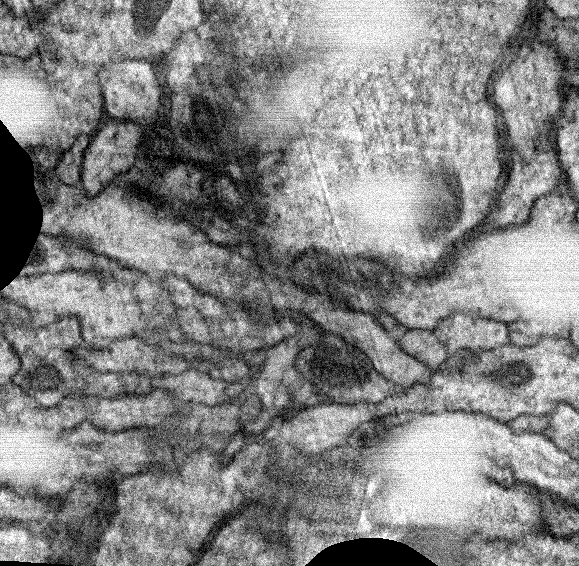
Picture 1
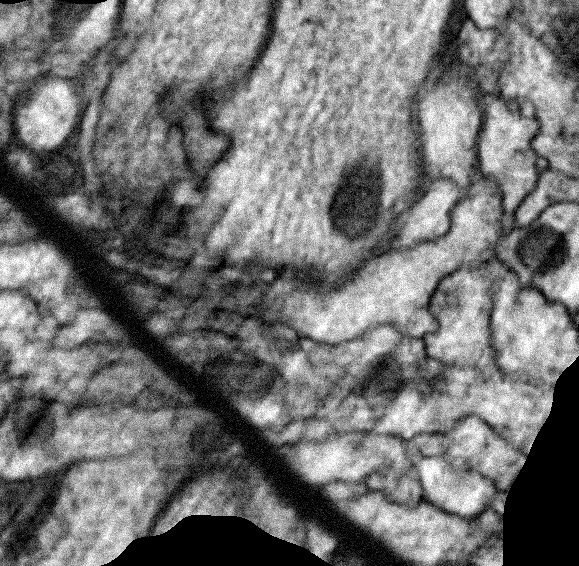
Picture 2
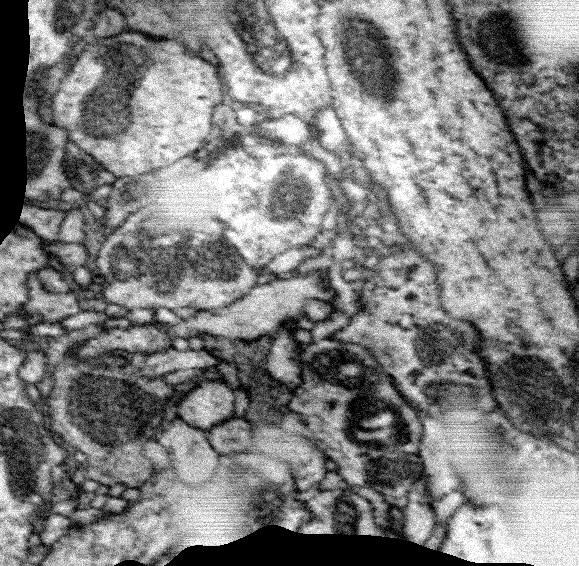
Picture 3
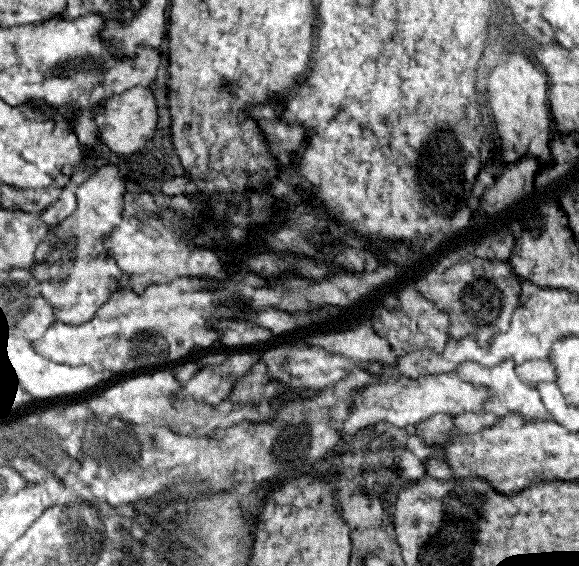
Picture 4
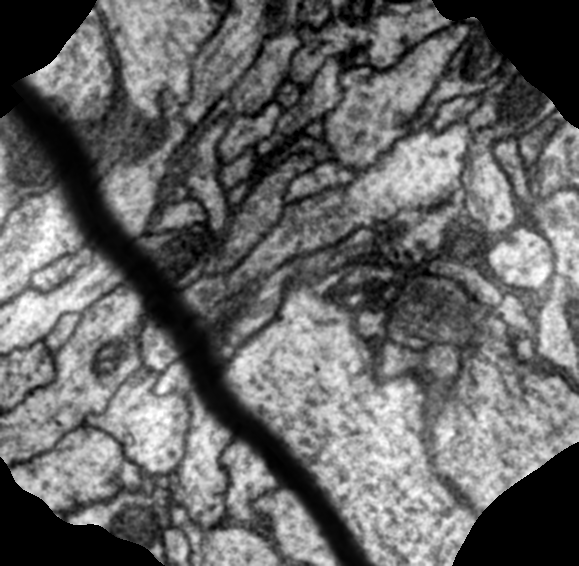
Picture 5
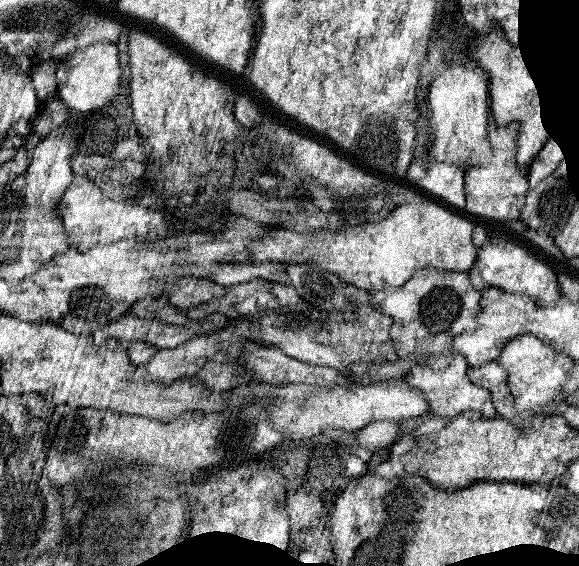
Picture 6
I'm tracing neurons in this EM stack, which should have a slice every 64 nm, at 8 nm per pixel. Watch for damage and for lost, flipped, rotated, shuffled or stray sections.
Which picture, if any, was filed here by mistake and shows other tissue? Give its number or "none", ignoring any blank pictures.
3

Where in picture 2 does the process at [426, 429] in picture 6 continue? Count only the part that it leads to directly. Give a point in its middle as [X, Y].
[330, 491]

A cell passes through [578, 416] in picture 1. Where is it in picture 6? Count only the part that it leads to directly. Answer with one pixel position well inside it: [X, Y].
[537, 379]

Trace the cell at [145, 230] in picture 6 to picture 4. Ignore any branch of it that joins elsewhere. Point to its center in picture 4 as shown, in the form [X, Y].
[145, 257]

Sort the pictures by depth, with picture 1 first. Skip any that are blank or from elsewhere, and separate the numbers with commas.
1, 5, 2, 4, 6

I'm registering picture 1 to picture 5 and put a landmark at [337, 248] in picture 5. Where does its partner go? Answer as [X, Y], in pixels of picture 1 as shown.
[238, 246]

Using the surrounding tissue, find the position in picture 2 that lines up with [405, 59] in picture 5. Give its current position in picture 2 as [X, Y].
[11, 285]

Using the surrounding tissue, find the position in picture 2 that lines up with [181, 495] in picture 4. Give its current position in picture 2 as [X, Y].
[84, 476]

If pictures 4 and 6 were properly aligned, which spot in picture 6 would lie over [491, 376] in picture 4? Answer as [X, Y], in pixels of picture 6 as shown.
[441, 379]

